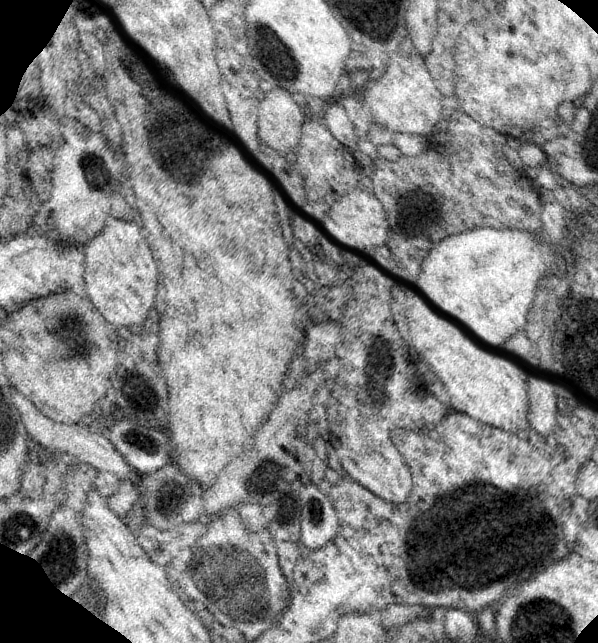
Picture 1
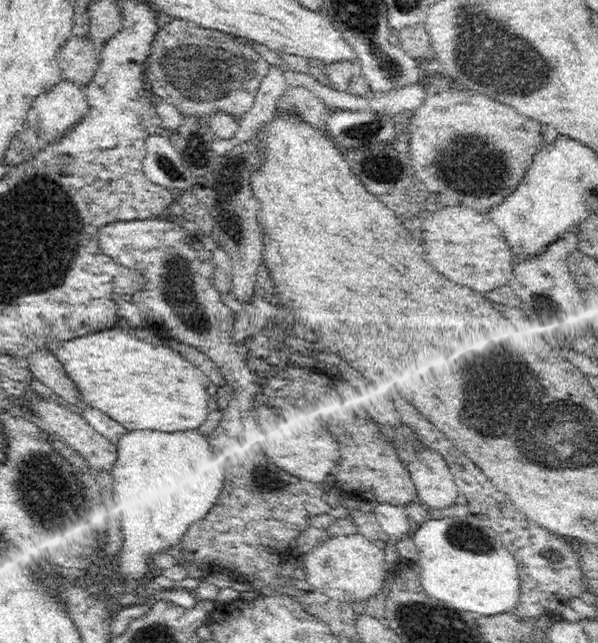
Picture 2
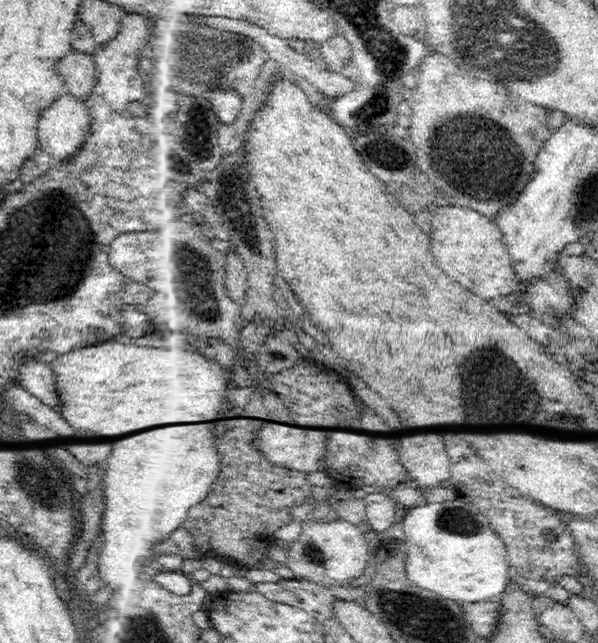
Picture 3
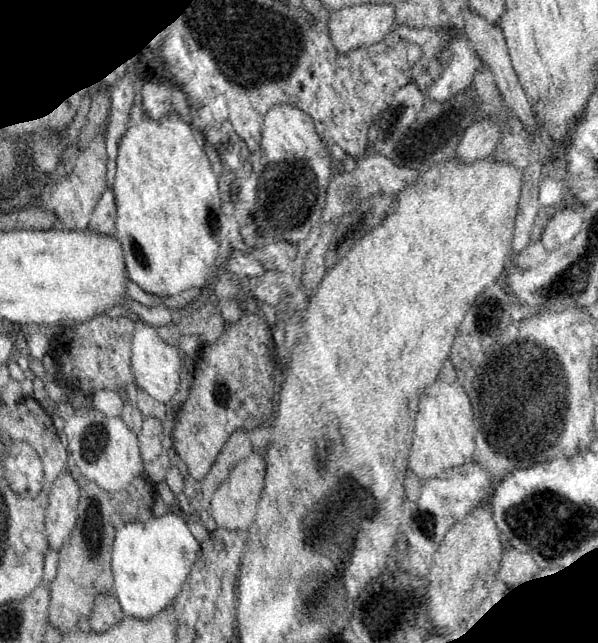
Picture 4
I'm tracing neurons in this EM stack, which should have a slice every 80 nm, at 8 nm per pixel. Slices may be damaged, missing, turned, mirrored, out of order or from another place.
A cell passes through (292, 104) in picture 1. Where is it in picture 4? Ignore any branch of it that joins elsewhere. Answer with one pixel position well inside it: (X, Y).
(233, 506)

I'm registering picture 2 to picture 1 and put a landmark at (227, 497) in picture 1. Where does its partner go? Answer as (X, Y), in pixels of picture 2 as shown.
(255, 136)

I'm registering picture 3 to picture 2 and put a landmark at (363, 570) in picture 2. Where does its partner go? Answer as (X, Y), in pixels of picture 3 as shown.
(350, 561)

